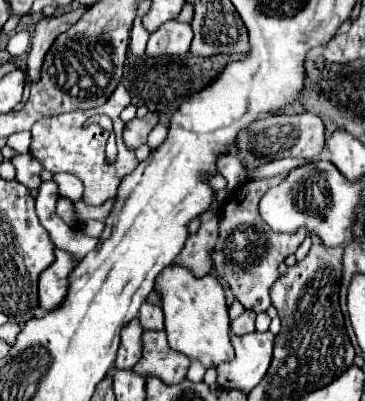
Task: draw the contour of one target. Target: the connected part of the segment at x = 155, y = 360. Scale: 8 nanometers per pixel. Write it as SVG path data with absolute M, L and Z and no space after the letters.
M146 330L144 336L144 352L134 370L140 376L158 376L166 384L176 384L186 376L186 368L190 364L190 358L182 352L176 352L168 346L166 332L152 332Z

